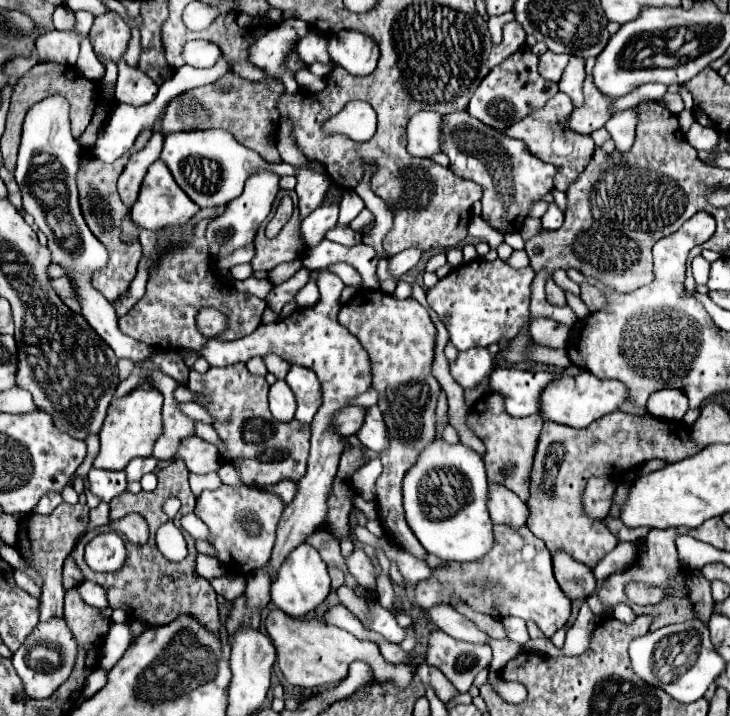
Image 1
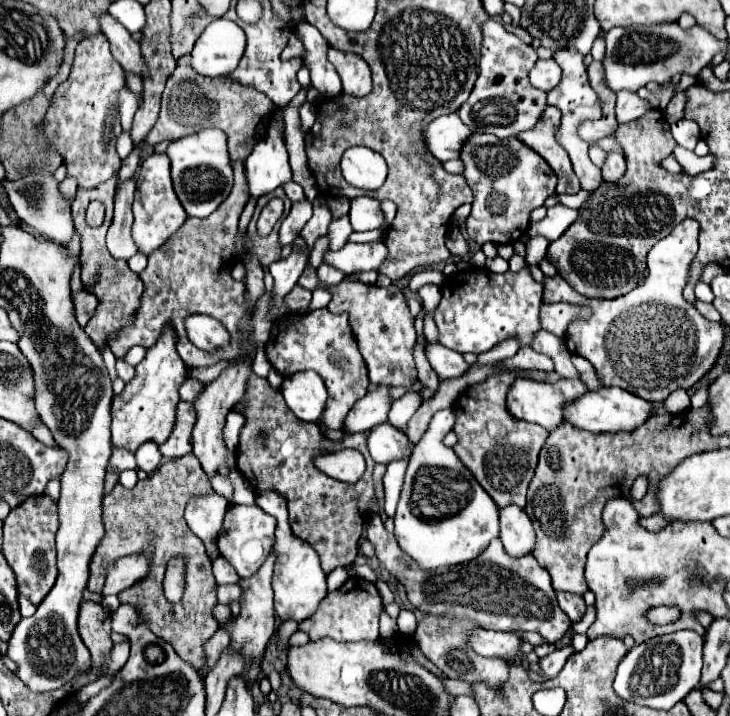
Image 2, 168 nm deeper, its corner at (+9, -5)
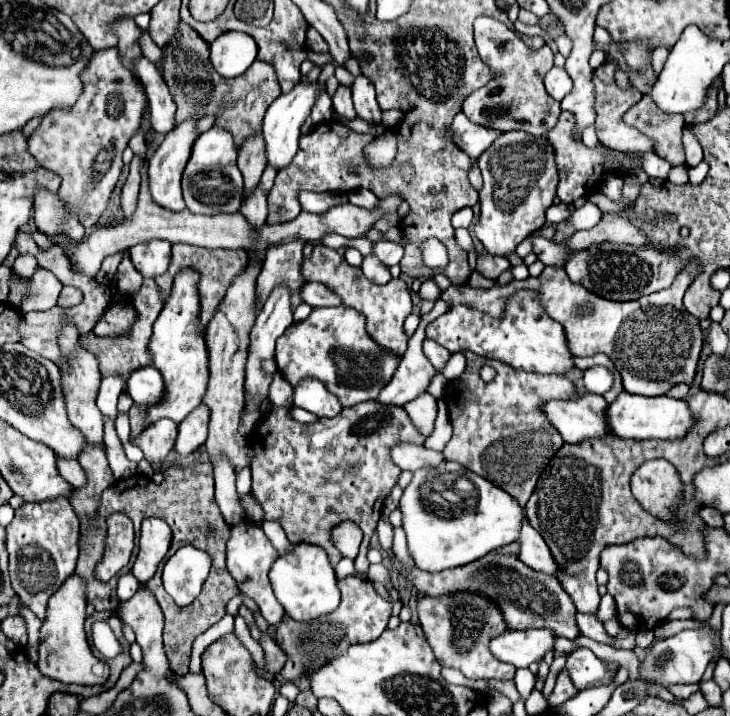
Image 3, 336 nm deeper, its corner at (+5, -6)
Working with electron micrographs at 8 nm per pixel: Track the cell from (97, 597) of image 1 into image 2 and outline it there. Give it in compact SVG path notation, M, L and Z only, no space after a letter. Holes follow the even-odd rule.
M129 555L115 561L115 569L107 571L105 587L101 595L117 595L119 591L131 587L135 581L143 579L149 571L149 555Z

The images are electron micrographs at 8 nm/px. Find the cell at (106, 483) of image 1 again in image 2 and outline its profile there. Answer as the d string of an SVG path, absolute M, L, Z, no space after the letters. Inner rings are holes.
M115 449L111 459L109 459L109 467L107 471L115 471L121 473L125 469L135 469L135 455L125 451L125 449Z

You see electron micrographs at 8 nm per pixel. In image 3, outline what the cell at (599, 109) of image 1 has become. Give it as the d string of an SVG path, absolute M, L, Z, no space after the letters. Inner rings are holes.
M605 60L603 66L599 66L595 72L593 72L593 84L595 84L595 100L597 100L597 136L599 136L599 142L611 150L619 150L619 152L653 152L655 150L655 140L647 138L645 134L641 134L639 130L627 126L623 122L623 114L635 106L643 94L637 90L637 88L627 88L627 90L621 90L617 84L615 84L615 70L617 70L617 62L615 60Z

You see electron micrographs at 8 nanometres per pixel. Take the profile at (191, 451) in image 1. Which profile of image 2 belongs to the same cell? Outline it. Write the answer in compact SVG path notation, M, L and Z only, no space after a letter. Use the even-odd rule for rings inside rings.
M215 473L215 477L209 477L209 481L211 481L211 487L217 493L221 493L225 499L231 499L231 483L229 483L229 479L225 475Z

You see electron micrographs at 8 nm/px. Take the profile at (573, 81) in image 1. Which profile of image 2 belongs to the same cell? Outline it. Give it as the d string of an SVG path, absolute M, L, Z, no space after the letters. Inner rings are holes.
M559 49L553 57L555 57L557 65L563 69L563 77L561 77L559 85L547 93L547 103L553 105L553 107L557 107L557 109L563 113L561 127L559 127L559 131L557 131L557 135L559 135L557 139L559 139L559 143L565 147L565 151L567 151L569 157L571 157L573 171L575 171L575 175L577 175L579 181L581 181L581 189L593 191L593 189L597 189L597 185L603 181L603 179L601 179L601 169L591 163L591 159L589 159L589 155L587 155L589 143L577 137L577 125L579 125L581 121L585 121L585 119L599 119L599 117L601 117L599 99L597 99L595 91L589 87L589 81L587 81L587 67L583 65L583 55L571 51L571 49Z

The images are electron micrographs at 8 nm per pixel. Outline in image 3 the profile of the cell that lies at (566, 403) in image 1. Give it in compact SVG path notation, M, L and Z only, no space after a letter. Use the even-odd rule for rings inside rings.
M621 392L619 398L607 408L607 422L615 436L619 438L659 438L659 440L679 440L683 438L691 426L695 424L695 416L691 414L691 408L685 400L675 400L669 396L635 396Z

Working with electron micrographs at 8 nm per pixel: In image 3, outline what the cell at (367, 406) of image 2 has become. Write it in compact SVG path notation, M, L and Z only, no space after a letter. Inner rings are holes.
M441 299L438 300L429 314L421 315L420 324L413 334L413 338L409 340L409 346L403 354L403 360L401 360L393 380L381 390L381 394L377 396L377 402L403 406L405 402L427 392L427 386L431 384L431 380L435 376L435 368L423 354L421 342L425 339L426 326L448 310L447 304Z

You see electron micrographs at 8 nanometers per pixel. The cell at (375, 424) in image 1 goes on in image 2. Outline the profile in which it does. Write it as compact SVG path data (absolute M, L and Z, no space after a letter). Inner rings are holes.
M379 423L367 435L367 449L377 463L391 463L395 459L405 459L407 453L407 435L389 423Z

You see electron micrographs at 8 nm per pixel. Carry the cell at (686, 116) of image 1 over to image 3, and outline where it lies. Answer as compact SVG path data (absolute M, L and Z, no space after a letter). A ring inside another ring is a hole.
M675 166L675 168L671 168L667 180L673 182L673 184L687 184L687 180L689 180L687 166Z

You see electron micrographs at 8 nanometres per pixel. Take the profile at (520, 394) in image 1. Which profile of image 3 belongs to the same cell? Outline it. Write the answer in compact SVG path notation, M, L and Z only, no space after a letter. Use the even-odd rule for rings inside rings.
M587 392L577 400L551 400L543 410L569 444L607 438L611 434L607 430L607 402L599 394Z

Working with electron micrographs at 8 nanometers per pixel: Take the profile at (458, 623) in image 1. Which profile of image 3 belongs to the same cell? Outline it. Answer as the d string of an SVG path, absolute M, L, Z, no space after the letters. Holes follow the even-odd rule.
M511 630L491 642L491 652L501 662L509 662L517 668L527 668L531 662L541 660L547 652L553 652L557 636L553 630Z

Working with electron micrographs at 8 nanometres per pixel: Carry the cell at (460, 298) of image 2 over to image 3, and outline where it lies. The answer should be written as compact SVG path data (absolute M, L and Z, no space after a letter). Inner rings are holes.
M521 290L507 300L507 312L503 320L491 318L479 310L467 306L453 306L443 316L433 320L425 328L425 336L433 338L449 352L471 350L483 358L501 360L517 370L541 372L541 374L567 374L575 370L573 356L569 354L567 336L559 322L551 320L543 308L539 294L531 290Z

